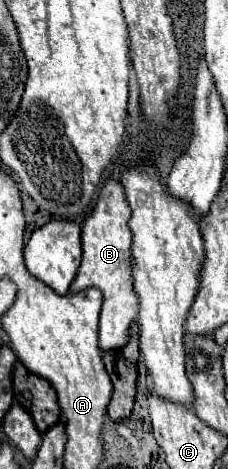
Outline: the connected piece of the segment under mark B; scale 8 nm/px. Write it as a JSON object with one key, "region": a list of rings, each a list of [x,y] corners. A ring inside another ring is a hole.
{"region":[[[108,179],[106,187],[100,191],[96,207],[90,217],[86,217],[82,225],[82,265],[70,285],[70,293],[80,293],[82,289],[96,287],[103,295],[103,304],[99,319],[99,345],[102,351],[120,349],[130,339],[130,325],[138,321],[138,293],[132,287],[132,233],[128,227],[130,209],[124,197],[124,187]]]}

